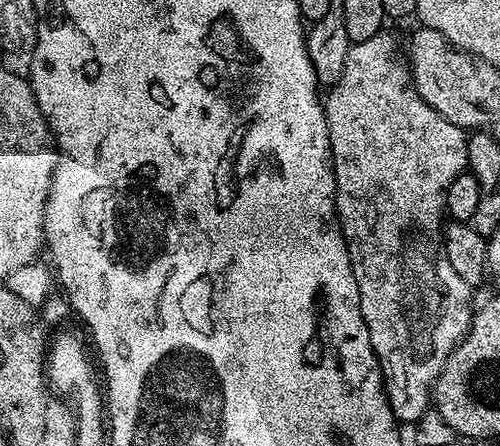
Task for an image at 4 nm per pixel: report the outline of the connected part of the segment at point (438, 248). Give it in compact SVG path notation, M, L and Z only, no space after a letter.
M390 30L378 32L373 38L365 38L365 42L352 44L349 54L345 58L345 66L341 70L341 78L336 84L330 85L328 96L325 96L325 111L327 114L327 129L331 143L331 165L335 171L335 212L339 215L339 225L349 250L349 258L353 266L353 278L357 278L357 290L361 298L361 318L365 318L365 326L369 330L369 338L376 356L379 357L383 383L391 409L396 421L414 425L429 411L432 403L433 385L441 374L443 363L449 354L459 345L463 335L471 328L472 285L465 282L465 278L457 275L457 270L449 263L445 254L445 209L447 206L447 191L453 186L453 178L460 176L468 167L467 142L468 133L449 122L441 113L422 100L412 84L411 69L405 63L404 57L399 57L399 40Z

